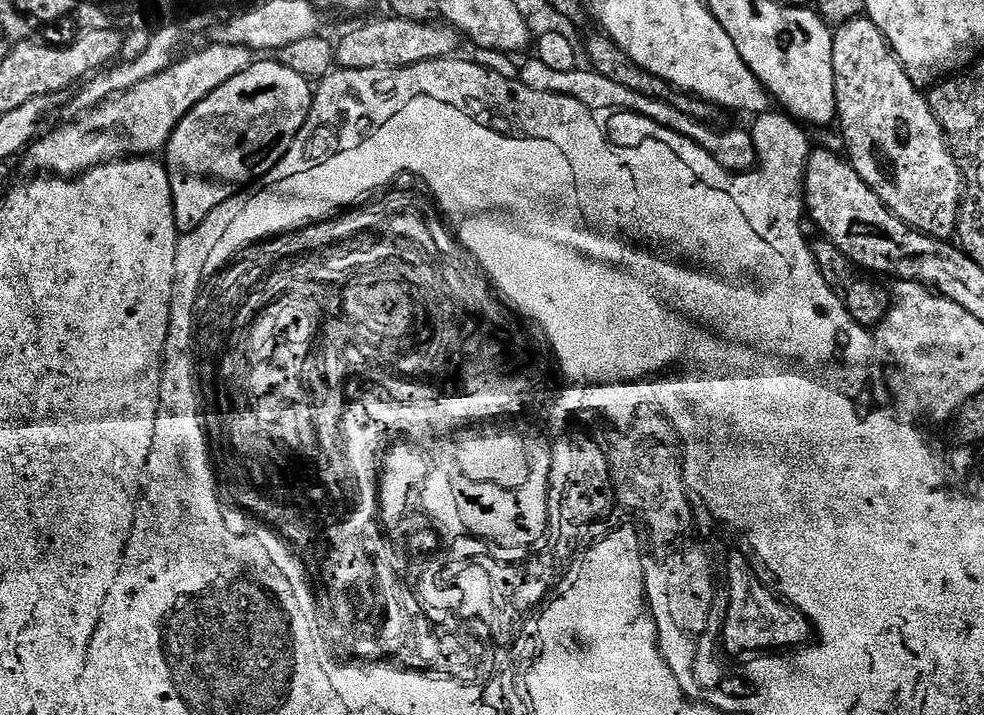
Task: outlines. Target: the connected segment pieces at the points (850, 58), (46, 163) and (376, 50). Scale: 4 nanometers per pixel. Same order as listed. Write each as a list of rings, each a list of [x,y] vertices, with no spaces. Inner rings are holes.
[[[861,18],[835,29],[832,38],[834,94],[838,131],[844,137],[844,152],[852,168],[882,198],[885,206],[902,222],[925,236],[948,238],[957,231],[964,199],[964,175],[948,146],[942,126],[928,105],[927,95],[914,86],[913,75],[892,52],[888,39],[872,20]]]
[[[213,43],[207,47],[185,60],[177,59],[162,74],[138,82],[138,86],[129,92],[112,96],[98,107],[79,113],[73,124],[64,124],[49,136],[41,135],[27,149],[29,162],[40,171],[37,173],[52,178],[71,178],[100,164],[113,164],[115,160],[129,158],[152,158],[163,153],[178,122],[182,122],[198,102],[214,94],[218,86],[226,86],[234,74],[242,74],[242,70],[254,63],[254,53],[248,48]]]
[[[390,16],[388,20],[376,20],[350,31],[334,48],[335,65],[341,69],[405,68],[424,61],[453,57],[462,42],[462,36],[448,24],[406,20]]]

